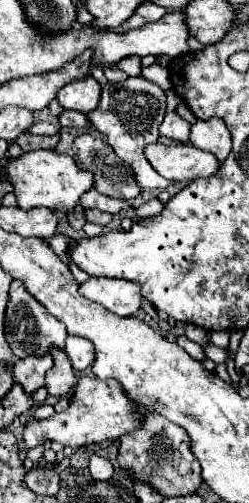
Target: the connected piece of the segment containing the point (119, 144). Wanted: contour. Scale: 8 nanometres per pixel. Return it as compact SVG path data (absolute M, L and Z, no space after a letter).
M143 76L127 78L125 82L107 82L101 90L99 106L85 116L107 138L115 154L133 168L135 180L143 190L162 190L172 184L171 181L157 174L143 156L143 148L147 144L157 142L159 124L165 116L165 92L157 84L149 82Z

